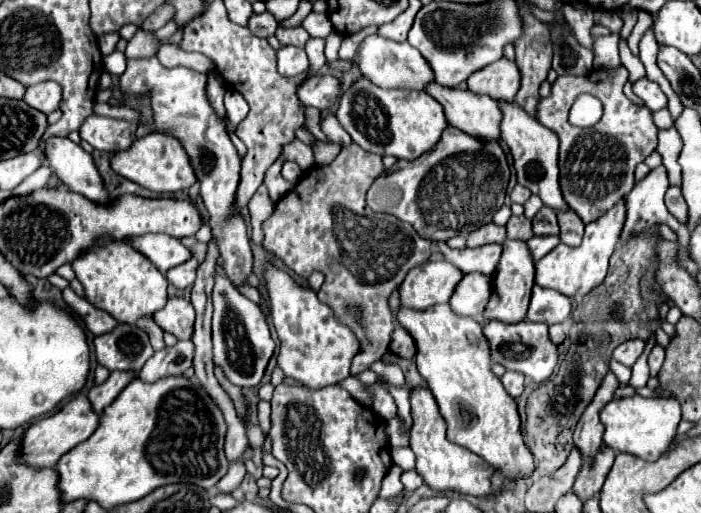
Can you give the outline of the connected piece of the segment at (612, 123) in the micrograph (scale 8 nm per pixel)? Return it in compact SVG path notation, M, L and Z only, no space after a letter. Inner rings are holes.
M621 66L615 72L593 70L587 76L559 76L553 84L549 98L541 98L537 120L551 128L561 142L559 148L559 170L561 170L561 190L573 212L579 214L583 222L599 218L607 208L627 192L631 192L635 178L635 166L643 162L657 146L657 126L651 120L651 110L647 106L635 104L623 92L627 84L627 70ZM581 92L595 94L603 102L603 120L593 128L575 128L567 122L573 98Z

